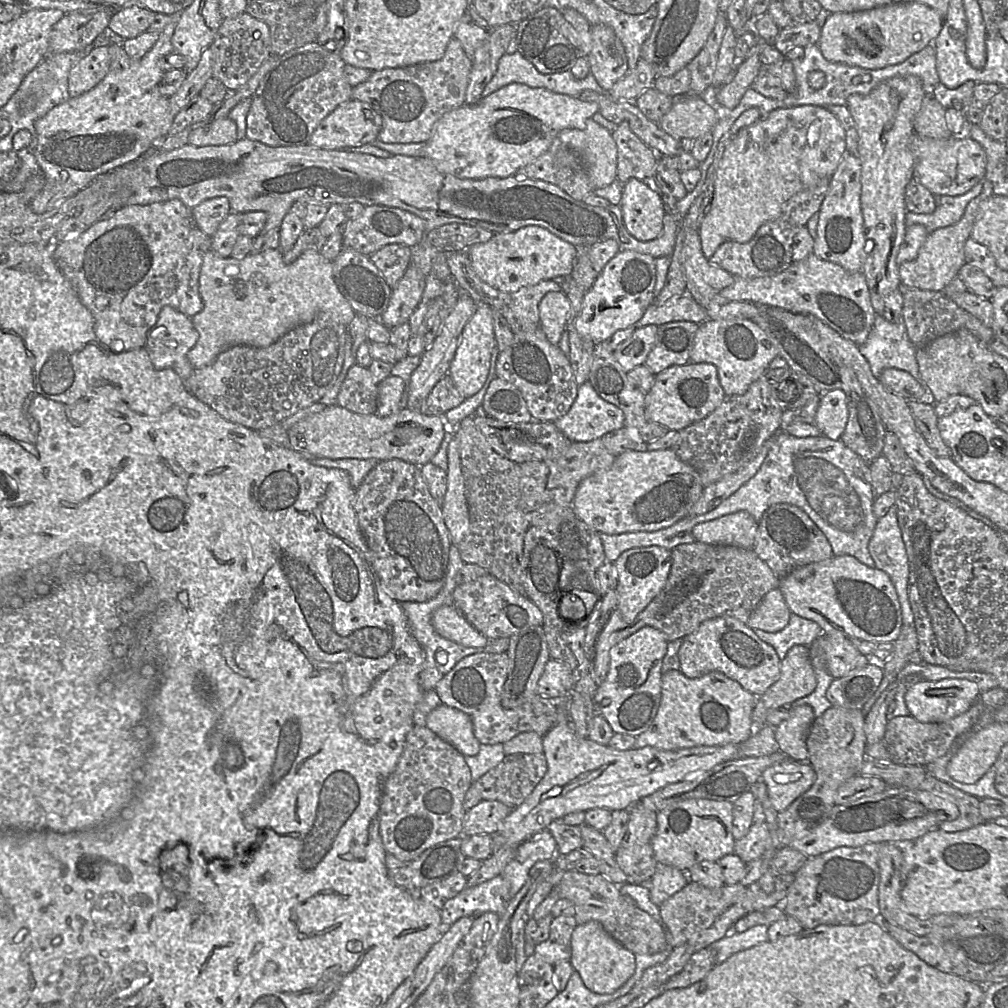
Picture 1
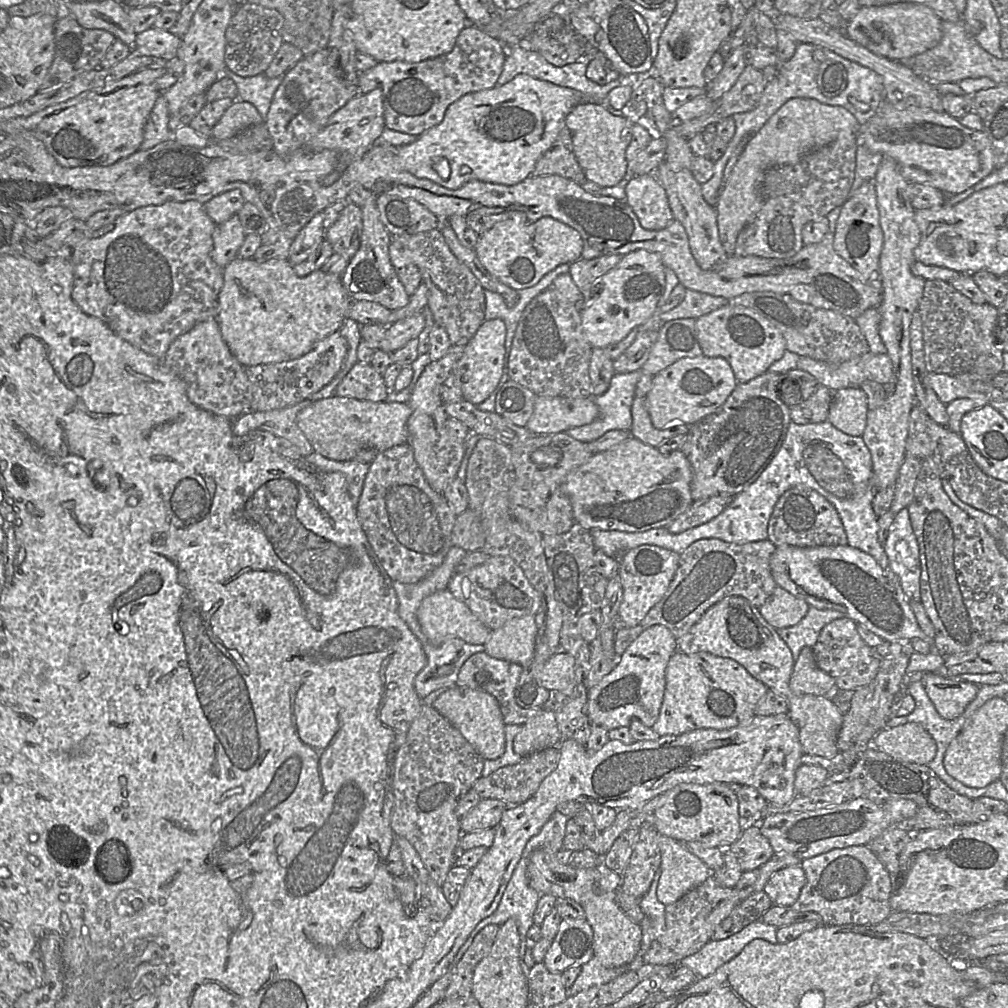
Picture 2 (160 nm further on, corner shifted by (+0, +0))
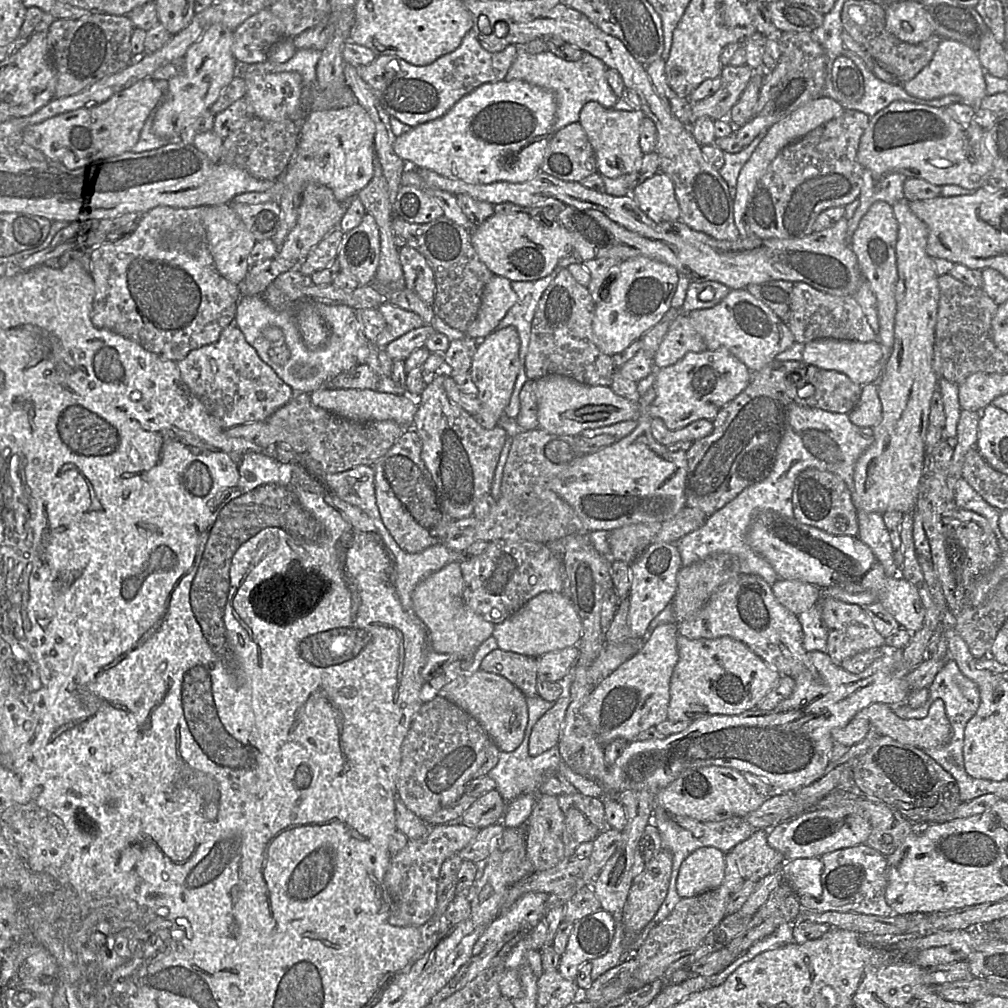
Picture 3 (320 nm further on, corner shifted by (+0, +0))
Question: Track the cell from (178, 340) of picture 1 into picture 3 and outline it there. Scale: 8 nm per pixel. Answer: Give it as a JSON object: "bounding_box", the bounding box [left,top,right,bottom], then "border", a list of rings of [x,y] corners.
{"bounding_box":[176,324,295,429],"border":[[[234,324],[226,327],[216,342],[192,350],[176,363],[183,382],[202,403],[208,414],[224,429],[264,421],[295,396],[292,388],[261,360],[256,350],[247,343],[241,330]]]}

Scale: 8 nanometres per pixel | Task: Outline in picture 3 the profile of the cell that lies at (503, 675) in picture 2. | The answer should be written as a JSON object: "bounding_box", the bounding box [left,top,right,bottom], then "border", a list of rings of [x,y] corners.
{"bounding_box":[480,649,537,698],"border":[[[496,649],[483,658],[480,670],[506,678],[521,690],[526,698],[537,694],[536,658]]]}

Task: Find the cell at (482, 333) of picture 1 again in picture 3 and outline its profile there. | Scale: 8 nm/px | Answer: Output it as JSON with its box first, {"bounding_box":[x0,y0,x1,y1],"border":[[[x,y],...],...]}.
{"bounding_box":[469,326,520,429],"border":[[[513,326],[494,330],[477,345],[469,374],[477,387],[477,397],[481,401],[481,408],[474,417],[485,429],[498,426],[499,419],[505,415],[504,410],[509,404],[519,373],[519,350],[520,339]]]}

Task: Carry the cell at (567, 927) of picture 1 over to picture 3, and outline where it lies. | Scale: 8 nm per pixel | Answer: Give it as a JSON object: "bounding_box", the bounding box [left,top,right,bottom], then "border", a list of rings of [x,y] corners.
{"bounding_box":[558,910,616,982],"border":[[[600,910],[573,923],[565,952],[560,956],[558,973],[575,982],[579,967],[607,953],[616,928],[615,917]]]}

